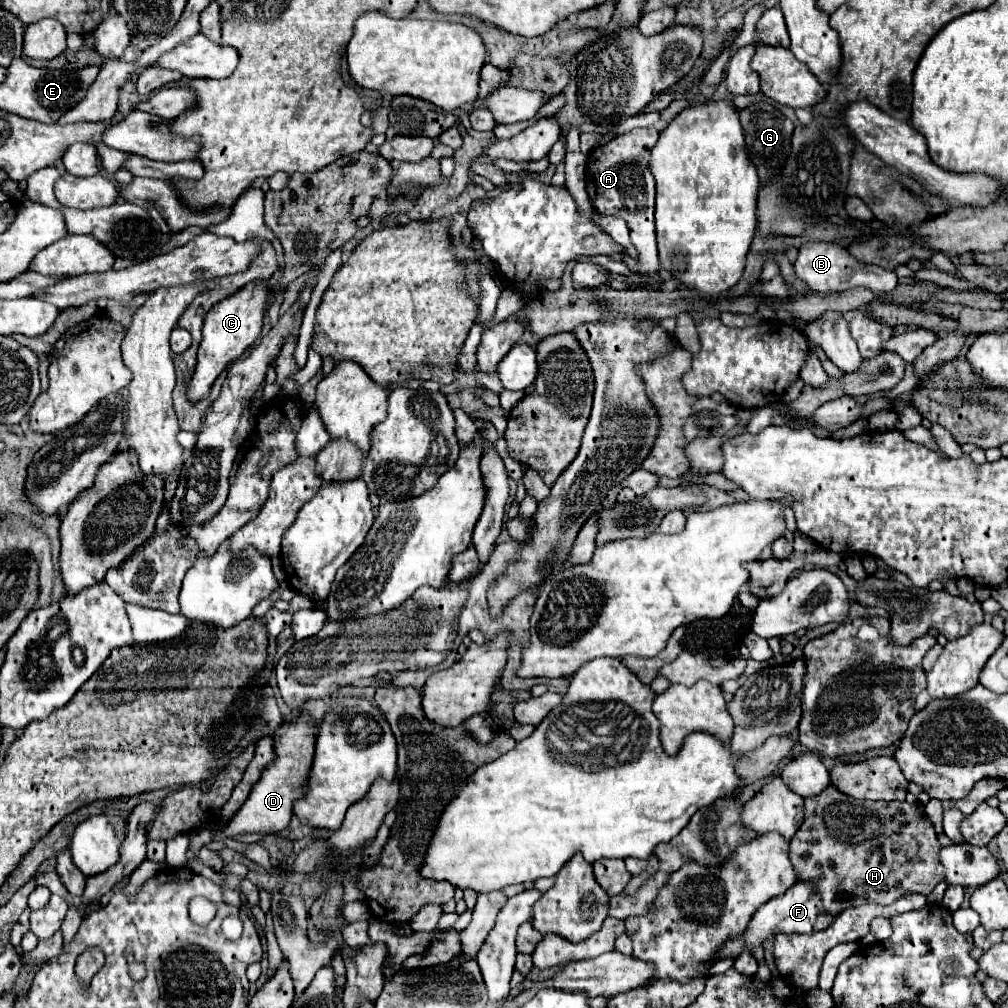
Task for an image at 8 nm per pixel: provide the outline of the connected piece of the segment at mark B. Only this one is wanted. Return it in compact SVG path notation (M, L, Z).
M820 240L804 242L798 250L798 258L794 262L794 272L812 292L826 294L826 292L842 292L842 290L854 288L854 286L864 286L874 292L878 302L894 304L890 300L890 294L896 290L896 284L898 284L896 274L882 266L858 262L844 246L840 246L836 242L820 242Z

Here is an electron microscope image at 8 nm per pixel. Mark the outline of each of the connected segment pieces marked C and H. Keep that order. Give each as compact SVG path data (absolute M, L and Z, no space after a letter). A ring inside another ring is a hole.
M254 282L252 286L244 286L244 290L238 290L232 294L232 298L226 298L222 302L216 302L206 314L204 328L202 328L202 342L198 348L198 362L196 370L186 386L186 398L190 402L200 402L208 398L212 384L216 378L236 360L244 354L248 346L254 344L254 340L262 332L264 324L264 302L268 300L268 288L266 282Z
M828 786L824 794L804 800L804 822L790 840L790 862L800 882L810 882L818 888L824 912L838 916L852 906L888 906L906 894L930 894L934 886L944 880L944 870L940 870L940 862L936 862L940 848L936 830L922 804L854 800L840 794L834 786Z

